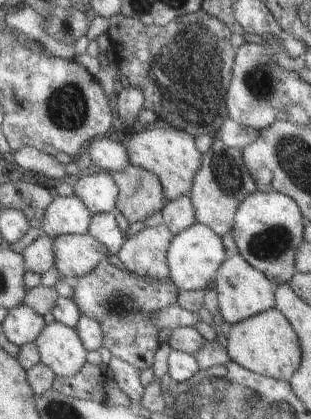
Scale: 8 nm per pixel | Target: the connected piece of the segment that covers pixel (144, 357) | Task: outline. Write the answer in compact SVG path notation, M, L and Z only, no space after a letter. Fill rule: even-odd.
M110 260L100 262L91 272L77 277L72 289L71 300L81 314L93 317L100 326L100 346L107 348L111 357L117 357L139 370L151 368L159 343L156 337L158 330L149 322L148 316L153 311L175 304L178 288L168 279L146 279Z

